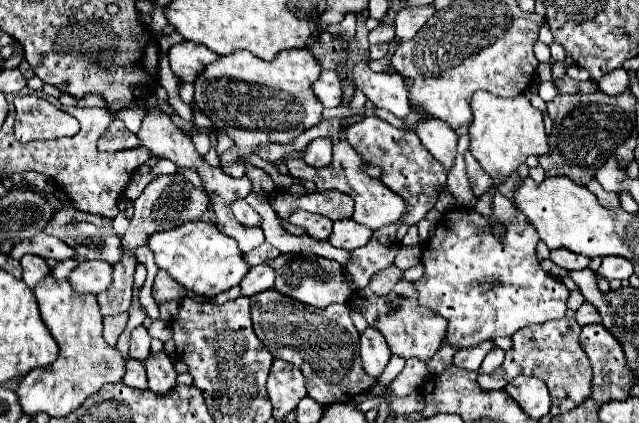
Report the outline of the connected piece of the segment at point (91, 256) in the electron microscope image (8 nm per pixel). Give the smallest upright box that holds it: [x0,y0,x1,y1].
[44,188,120,264]

